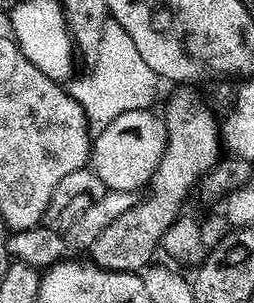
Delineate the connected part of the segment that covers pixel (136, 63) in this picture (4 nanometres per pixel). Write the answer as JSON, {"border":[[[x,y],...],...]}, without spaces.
{"border":[[[110,17],[103,25],[98,62],[88,73],[90,73],[89,78],[74,77],[68,83],[67,89],[69,95],[84,108],[85,117],[89,119],[90,131],[93,132],[107,128],[112,118],[123,112],[146,109],[159,85],[157,73],[147,68],[143,56],[139,56],[139,48],[135,48],[135,40],[131,40],[131,36],[123,32],[121,25]]]}

